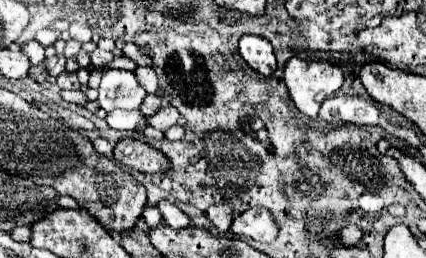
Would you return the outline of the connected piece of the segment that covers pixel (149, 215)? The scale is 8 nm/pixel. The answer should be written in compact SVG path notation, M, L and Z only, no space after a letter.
M146 208L144 210L144 222L148 224L148 228L156 228L158 224L162 224L162 214L158 208Z

